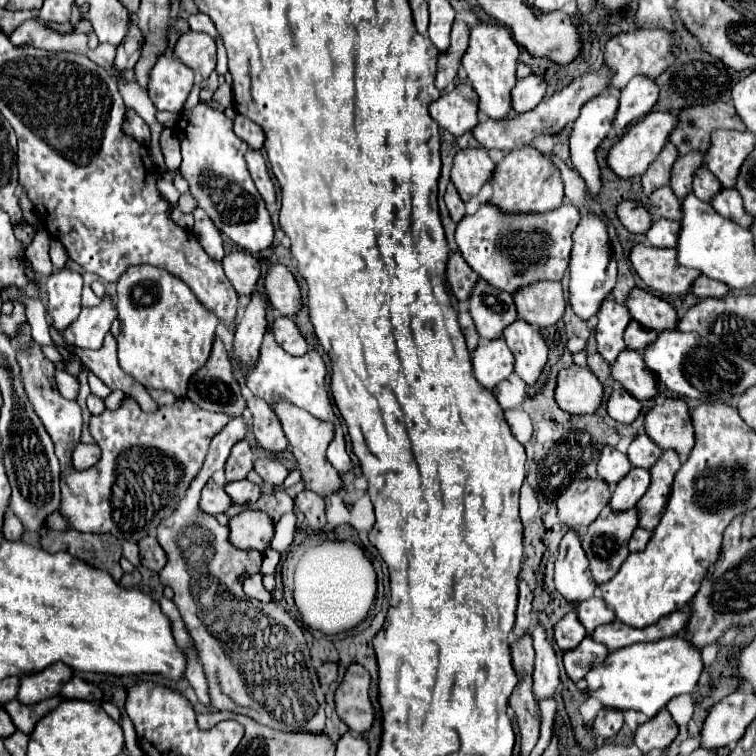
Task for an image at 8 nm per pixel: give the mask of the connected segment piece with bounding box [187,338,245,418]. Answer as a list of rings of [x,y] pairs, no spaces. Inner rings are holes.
[[[219,338],[213,342],[207,364],[191,376],[187,398],[211,412],[223,412],[231,418],[241,416],[245,400],[241,396],[239,384],[233,378],[233,366],[229,362],[227,350]]]

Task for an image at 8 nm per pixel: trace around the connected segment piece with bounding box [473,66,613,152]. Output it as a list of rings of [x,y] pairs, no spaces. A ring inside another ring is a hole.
[[[603,66],[601,70],[593,70],[593,72],[587,72],[575,80],[571,80],[563,90],[555,92],[553,96],[545,98],[535,110],[531,112],[525,112],[525,114],[517,114],[513,118],[505,118],[505,120],[485,120],[485,122],[479,122],[475,128],[473,128],[473,136],[475,140],[483,146],[483,148],[499,148],[503,152],[509,152],[509,150],[515,150],[515,148],[521,148],[521,146],[527,146],[531,144],[537,136],[541,134],[549,134],[549,136],[555,136],[559,134],[565,126],[573,124],[579,116],[579,110],[581,106],[591,100],[593,96],[605,92],[609,86],[611,86],[611,78],[613,78],[613,72]]]

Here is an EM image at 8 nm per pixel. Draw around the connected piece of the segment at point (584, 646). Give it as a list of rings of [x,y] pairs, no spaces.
[[[589,638],[581,640],[581,644],[573,650],[567,650],[563,654],[563,666],[567,676],[573,682],[579,682],[581,678],[585,678],[585,672],[589,672],[589,668],[593,668],[593,664],[601,664],[601,660],[605,660],[607,656],[607,648],[603,644],[597,644]]]

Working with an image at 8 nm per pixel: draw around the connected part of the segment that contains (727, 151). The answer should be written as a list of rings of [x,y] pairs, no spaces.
[[[713,130],[711,132],[711,146],[705,152],[705,166],[719,178],[723,188],[733,188],[735,180],[737,180],[737,172],[745,160],[745,156],[753,150],[755,144],[755,136],[745,130],[745,132],[737,132],[737,130]]]

